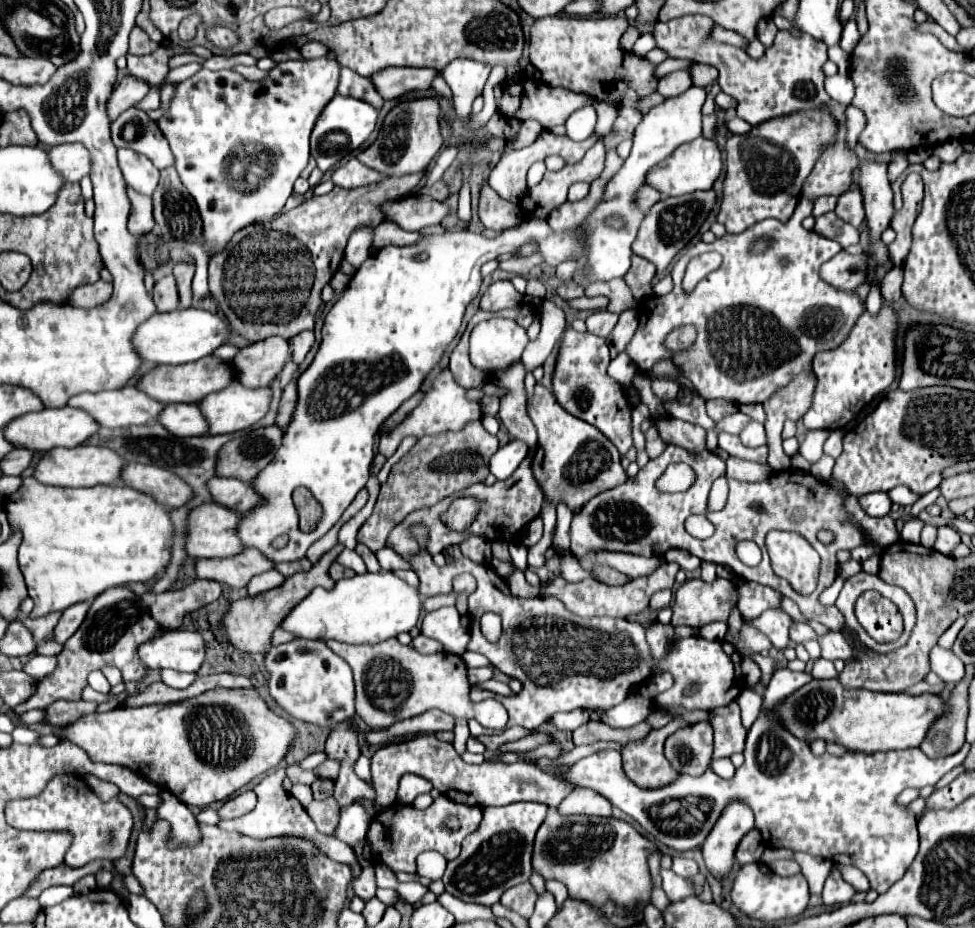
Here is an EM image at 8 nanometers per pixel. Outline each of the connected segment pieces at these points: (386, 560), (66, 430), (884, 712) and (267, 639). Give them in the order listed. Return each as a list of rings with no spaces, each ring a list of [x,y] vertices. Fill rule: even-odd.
[[[385,546],[375,553],[380,566],[383,569],[411,569],[411,566],[402,559],[394,550]]]
[[[65,405],[59,409],[43,409],[39,413],[21,415],[7,427],[5,437],[11,443],[15,443],[15,447],[27,447],[33,451],[49,451],[55,447],[77,447],[77,445],[85,443],[91,435],[95,435],[99,429],[101,429],[99,423],[95,423],[95,419],[91,419],[91,415],[87,415],[81,409]]]
[[[813,679],[811,683],[803,685],[797,693],[793,693],[779,707],[779,717],[783,719],[785,727],[799,739],[807,739],[811,743],[813,739],[821,737],[825,741],[835,741],[835,743],[841,743],[845,749],[853,749],[853,751],[861,751],[861,753],[919,747],[923,743],[923,739],[927,737],[927,731],[945,713],[947,713],[947,701],[935,693],[907,695],[907,693],[875,693],[875,691],[865,691],[865,689],[847,691],[841,687],[841,683],[837,679],[829,679],[829,681]]]
[[[335,545],[331,551],[327,551],[319,563],[315,563],[309,571],[305,573],[295,573],[293,577],[285,579],[285,583],[281,587],[275,587],[263,595],[257,595],[257,597],[245,597],[241,601],[235,601],[231,603],[227,615],[225,615],[225,631],[229,635],[229,641],[245,651],[245,653],[251,653],[251,655],[265,655],[269,649],[271,649],[271,635],[273,631],[283,623],[283,619],[291,613],[291,609],[301,601],[305,599],[315,587],[325,587],[325,589],[331,589],[333,587],[333,579],[329,577],[329,565],[335,561],[335,557],[343,551],[343,545]]]

